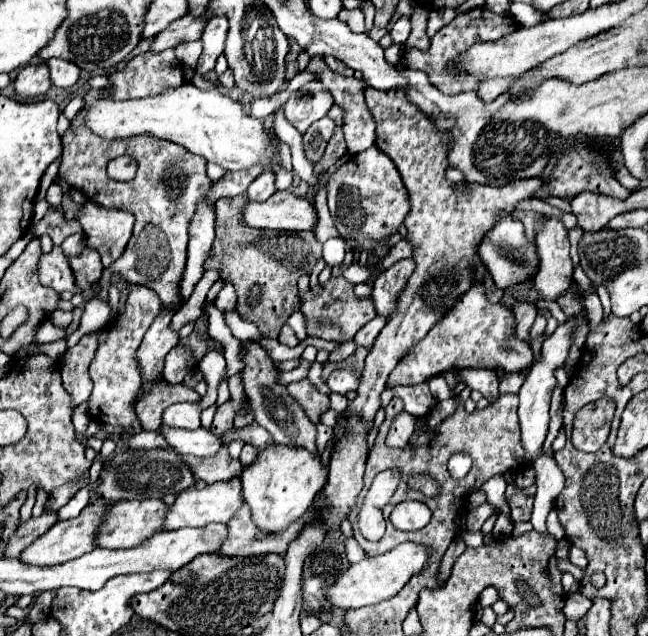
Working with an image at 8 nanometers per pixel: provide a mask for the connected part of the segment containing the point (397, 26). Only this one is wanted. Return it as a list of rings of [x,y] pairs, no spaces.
[[[400,17],[396,23],[392,23],[390,35],[392,35],[394,43],[404,43],[408,39],[408,35],[410,35],[410,19],[408,17]]]

